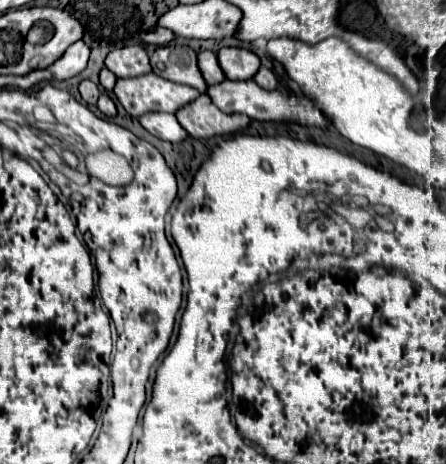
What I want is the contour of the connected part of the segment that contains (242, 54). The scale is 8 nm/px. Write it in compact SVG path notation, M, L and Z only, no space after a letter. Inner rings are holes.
M222 47L218 51L218 63L222 65L228 79L252 79L260 67L260 59L250 49Z

